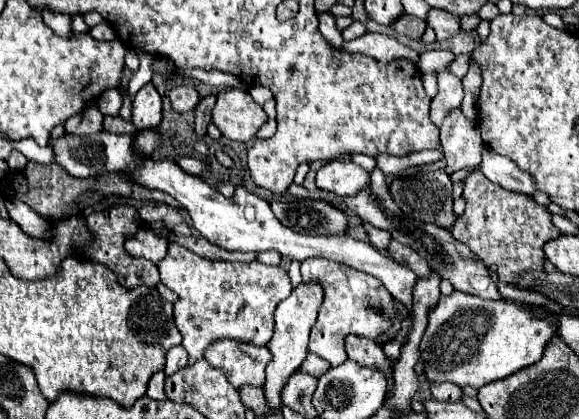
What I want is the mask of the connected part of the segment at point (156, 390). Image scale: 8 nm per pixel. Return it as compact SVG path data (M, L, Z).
M156 372L150 378L148 390L146 390L146 396L148 398L152 398L152 400L166 400L166 394L164 394L164 378L166 378L164 372Z

